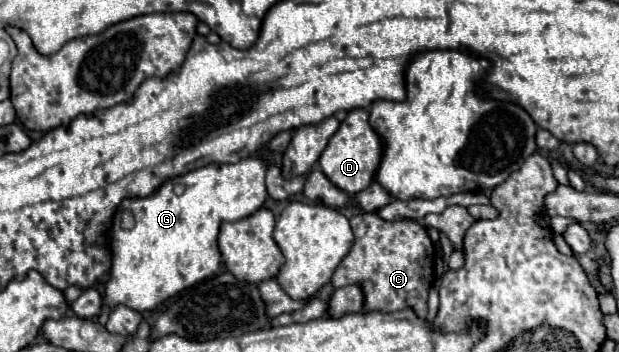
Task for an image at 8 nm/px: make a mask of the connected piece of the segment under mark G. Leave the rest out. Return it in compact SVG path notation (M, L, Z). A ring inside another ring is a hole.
M258 156L242 158L236 164L208 164L208 166L190 170L184 176L174 176L174 178L166 180L150 196L122 200L120 210L130 208L134 212L136 224L132 230L124 230L124 228L120 228L118 214L112 218L112 228L110 228L112 234L108 232L112 268L110 268L110 280L104 286L102 312L98 316L98 322L106 324L110 318L110 312L118 304L124 304L136 312L154 310L158 304L172 298L174 294L214 276L220 268L220 252L218 252L218 244L216 244L218 228L222 222L234 222L234 220L250 216L264 204L264 200L266 200L266 186L264 186L266 166L268 166L268 162ZM176 186L182 188L180 194L176 194L176 190L174 190Z

